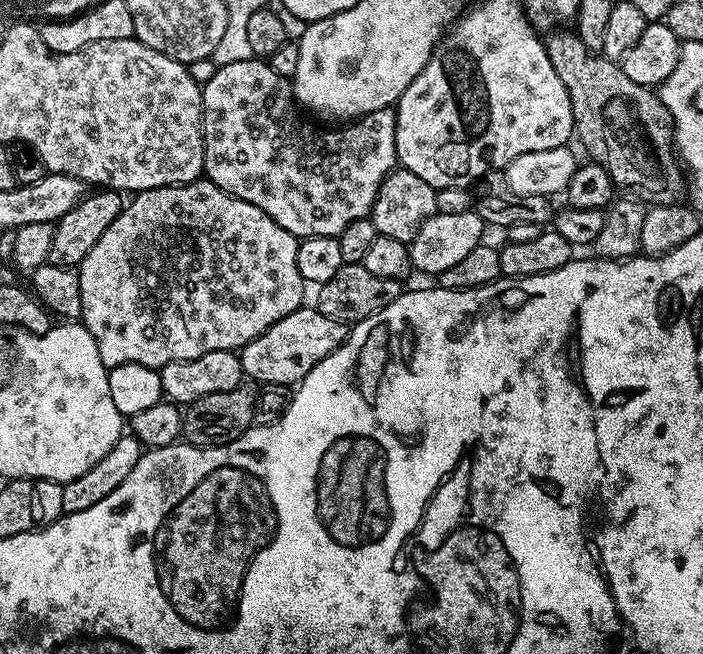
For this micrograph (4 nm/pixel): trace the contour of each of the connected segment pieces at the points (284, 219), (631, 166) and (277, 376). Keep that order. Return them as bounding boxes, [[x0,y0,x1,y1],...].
[[202,59,398,238],[556,42,686,206],[238,306,349,386]]

